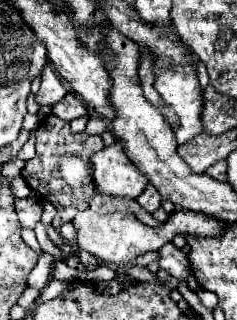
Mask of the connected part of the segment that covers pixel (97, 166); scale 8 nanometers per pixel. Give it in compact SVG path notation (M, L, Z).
M119 142L93 154L91 166L93 186L99 194L137 198L147 186L147 178L131 164Z

